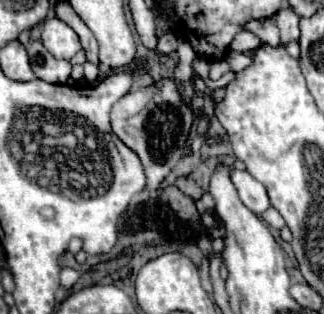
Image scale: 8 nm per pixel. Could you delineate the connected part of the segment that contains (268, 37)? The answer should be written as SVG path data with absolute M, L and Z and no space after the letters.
M267 18L267 20L253 20L253 22L249 22L245 28L251 30L251 32L257 32L257 34L261 36L261 40L263 40L265 44L271 44L273 48L277 48L277 46L281 44L281 40L279 40L279 30L277 30L277 26L275 26L269 18Z

